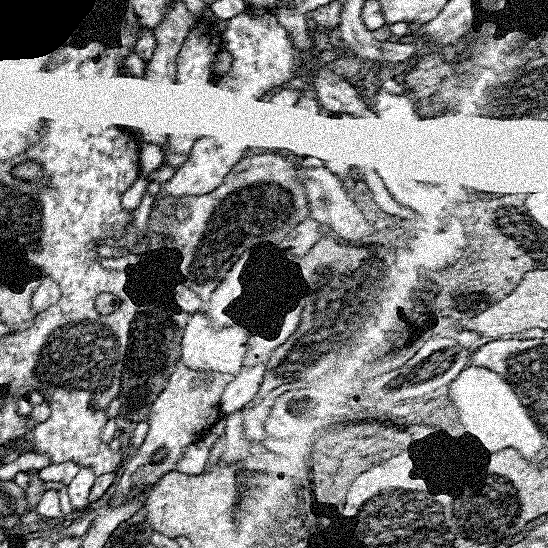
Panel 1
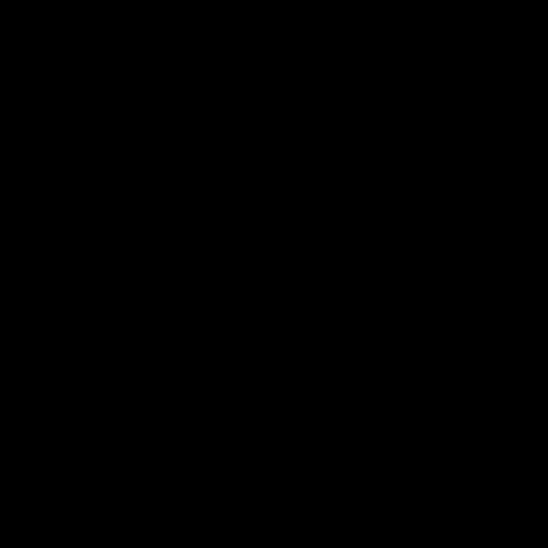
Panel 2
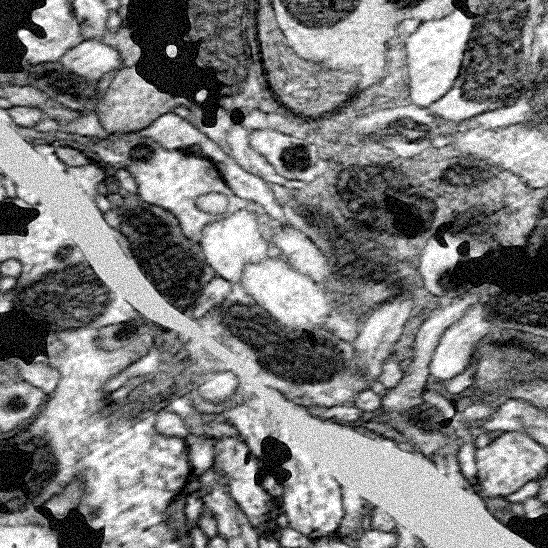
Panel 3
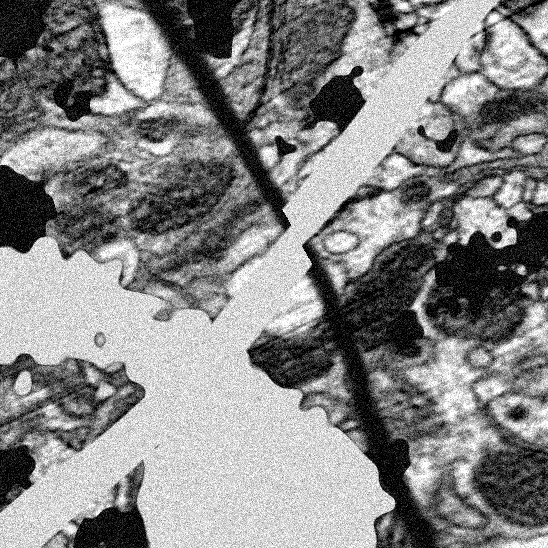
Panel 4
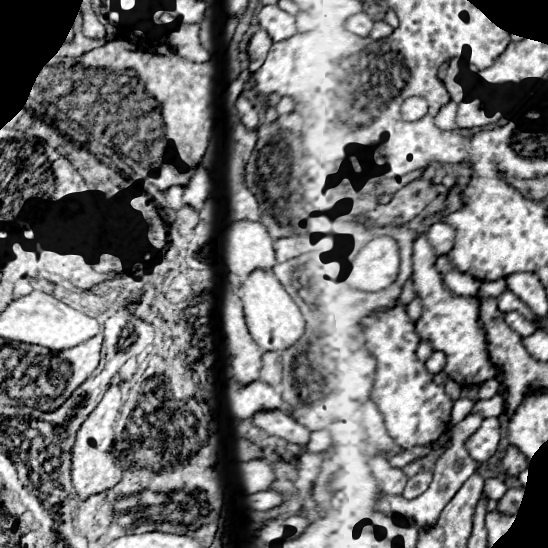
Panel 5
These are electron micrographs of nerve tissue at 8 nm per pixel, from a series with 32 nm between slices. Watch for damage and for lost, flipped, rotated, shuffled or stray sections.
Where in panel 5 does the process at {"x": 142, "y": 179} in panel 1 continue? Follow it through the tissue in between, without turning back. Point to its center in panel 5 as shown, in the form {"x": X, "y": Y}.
{"x": 442, "y": 235}

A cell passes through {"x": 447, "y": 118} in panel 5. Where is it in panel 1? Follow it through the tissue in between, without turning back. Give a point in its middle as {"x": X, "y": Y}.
{"x": 46, "y": 293}

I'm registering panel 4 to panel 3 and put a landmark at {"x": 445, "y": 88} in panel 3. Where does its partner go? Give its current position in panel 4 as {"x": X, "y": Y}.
{"x": 126, "y": 83}

